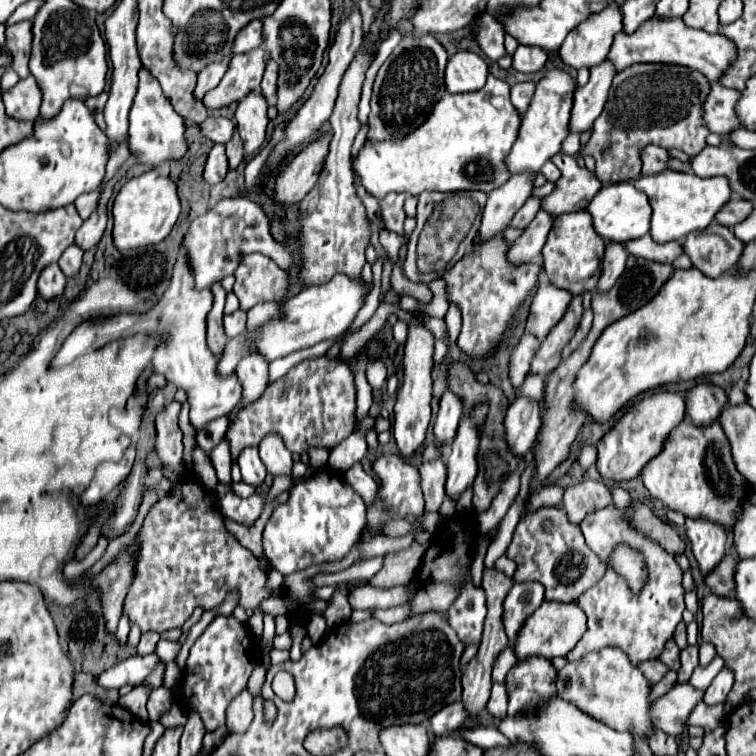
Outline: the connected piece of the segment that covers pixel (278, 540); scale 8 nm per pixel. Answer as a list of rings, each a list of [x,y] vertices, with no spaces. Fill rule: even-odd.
[[[326,465],[308,479],[292,485],[288,501],[274,509],[264,529],[264,553],[276,571],[290,575],[310,565],[344,559],[350,547],[360,539],[364,525],[364,499],[346,483],[340,471]]]

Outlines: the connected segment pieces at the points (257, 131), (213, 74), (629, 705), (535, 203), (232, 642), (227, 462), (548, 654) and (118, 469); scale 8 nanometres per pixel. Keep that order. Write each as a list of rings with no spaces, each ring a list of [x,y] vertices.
[[[252,91],[244,99],[240,99],[238,109],[236,109],[236,123],[240,137],[244,141],[244,151],[250,155],[258,151],[266,139],[266,125],[268,125],[268,115],[266,115],[266,99]]]
[[[224,59],[222,63],[210,63],[208,67],[204,67],[204,69],[200,71],[200,75],[198,75],[198,85],[196,85],[196,89],[194,89],[194,95],[196,95],[198,101],[202,101],[204,95],[220,83],[222,75],[224,75],[226,69],[228,69],[228,63],[230,63],[230,59]]]
[[[604,647],[596,653],[588,653],[578,661],[568,663],[562,671],[558,671],[558,697],[570,701],[578,709],[592,715],[594,719],[618,729],[618,731],[634,731],[636,737],[650,735],[650,683],[634,667],[628,657],[616,647]]]
[[[530,197],[530,199],[520,207],[520,211],[514,215],[514,219],[510,221],[510,227],[514,227],[514,229],[524,229],[524,227],[536,217],[538,209],[540,209],[540,199]]]
[[[216,615],[190,649],[180,683],[180,703],[184,697],[184,705],[200,715],[206,731],[222,727],[230,701],[246,687],[256,663],[260,663],[260,653],[256,651],[248,627],[234,617]]]
[[[224,439],[224,443],[220,443],[214,453],[212,453],[212,465],[216,469],[216,475],[218,475],[218,481],[222,483],[228,483],[230,481],[230,465],[232,465],[232,459],[230,459],[230,445],[228,441]]]
[[[544,601],[522,625],[512,649],[514,655],[522,661],[532,655],[540,655],[544,659],[552,659],[558,655],[566,655],[586,633],[586,615],[580,611],[576,603],[554,603]]]
[[[132,443],[126,449],[124,457],[118,463],[100,463],[98,471],[96,471],[96,475],[92,479],[92,483],[82,493],[80,503],[84,507],[100,503],[120,481],[124,481],[128,477],[130,469],[132,469],[132,463],[134,463],[134,455],[136,455],[136,443]]]

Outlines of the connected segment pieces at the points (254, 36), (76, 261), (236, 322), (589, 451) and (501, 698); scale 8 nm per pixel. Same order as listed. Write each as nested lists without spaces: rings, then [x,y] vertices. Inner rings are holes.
[[[254,19],[250,25],[246,25],[236,41],[234,41],[234,53],[246,53],[262,45],[262,21]]]
[[[72,243],[64,253],[62,253],[62,257],[58,259],[58,265],[60,265],[60,269],[64,271],[64,275],[66,277],[74,277],[76,273],[78,273],[78,269],[80,269],[80,265],[82,265],[82,249],[76,245],[76,243]]]
[[[238,309],[232,315],[224,315],[224,331],[228,337],[236,337],[246,331],[246,313]]]
[[[584,445],[584,447],[580,449],[578,461],[580,461],[580,465],[582,465],[584,471],[588,471],[592,465],[596,465],[596,447],[592,447],[592,445],[590,445],[590,447]]]
[[[494,683],[492,687],[492,697],[488,701],[488,713],[500,719],[506,717],[506,687],[500,683]]]

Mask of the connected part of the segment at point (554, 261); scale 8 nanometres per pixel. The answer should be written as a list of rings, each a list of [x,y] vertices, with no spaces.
[[[588,211],[566,213],[554,219],[552,229],[548,233],[548,241],[542,249],[544,269],[552,285],[558,289],[570,291],[572,295],[582,295],[584,291],[596,289],[600,279],[600,261],[604,257],[604,239],[594,231],[592,219]]]

